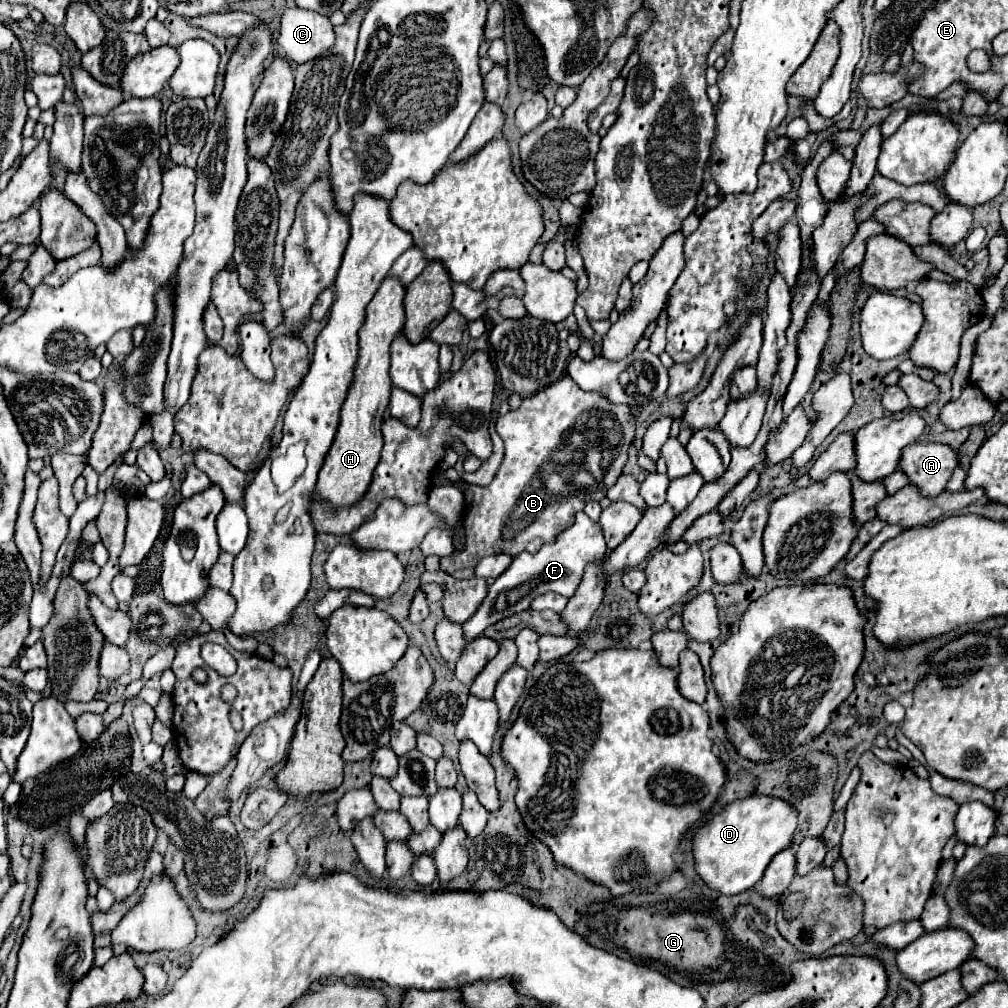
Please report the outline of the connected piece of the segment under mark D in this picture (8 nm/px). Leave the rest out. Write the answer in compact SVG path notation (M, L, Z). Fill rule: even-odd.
M750 795L726 805L708 823L696 829L694 835L694 869L698 877L718 893L736 895L752 889L764 875L776 853L792 843L792 833L798 825L798 813L780 799Z

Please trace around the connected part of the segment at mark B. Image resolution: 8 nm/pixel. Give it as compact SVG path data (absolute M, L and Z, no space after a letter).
M564 375L550 387L536 391L534 395L522 399L516 411L510 411L496 421L496 433L506 445L506 457L500 465L498 475L486 487L470 485L466 491L466 511L464 511L464 549L454 551L440 559L442 571L456 577L468 579L474 575L474 565L492 553L518 555L522 551L536 553L542 545L556 541L556 537L572 525L574 509L572 503L554 495L552 485L546 485L542 475L542 463L548 455L564 441L568 431L576 425L578 417L590 411L608 413L620 427L620 439L616 453L626 453L634 439L636 419L626 405L614 405L600 393L586 393L578 389L572 377Z

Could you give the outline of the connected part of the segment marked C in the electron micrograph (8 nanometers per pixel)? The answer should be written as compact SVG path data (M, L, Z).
M300 7L286 9L278 31L280 51L294 63L308 63L334 45L334 29L328 17Z

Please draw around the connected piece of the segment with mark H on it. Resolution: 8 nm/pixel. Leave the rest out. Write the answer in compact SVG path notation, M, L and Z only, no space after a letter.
M386 277L376 291L374 299L366 307L366 321L360 327L358 333L358 361L354 369L354 379L348 391L348 397L342 405L342 415L340 415L340 427L336 433L336 439L324 459L324 465L318 475L316 491L320 497L324 497L332 505L340 507L350 507L358 503L370 481L372 473L378 465L380 451L382 451L382 417L388 407L388 397L392 391L390 383L390 343L398 335L398 331L404 325L404 287L396 277Z

